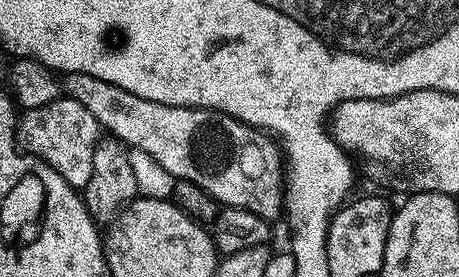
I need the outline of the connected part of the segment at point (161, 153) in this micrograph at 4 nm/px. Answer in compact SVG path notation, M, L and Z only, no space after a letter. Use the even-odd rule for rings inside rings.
M72 73L71 75L66 75L64 79L64 91L69 98L80 101L80 105L84 105L84 109L88 109L88 113L92 113L92 117L96 117L98 126L103 132L109 133L119 143L126 144L127 148L148 153L148 157L156 157L156 161L160 161L160 165L164 165L164 169L168 169L168 173L172 173L175 180L183 179L184 181L192 181L196 185L200 185L200 189L207 191L222 207L248 209L267 221L274 221L274 218L278 214L283 214L284 155L280 150L279 144L266 131L250 126L247 123L242 123L238 119L233 119L225 111L206 111L202 107L173 107L172 105L164 105L160 101L144 101L144 97L136 97L136 93L128 93L128 89L120 89L108 81L100 81L100 77L88 77L88 73Z

